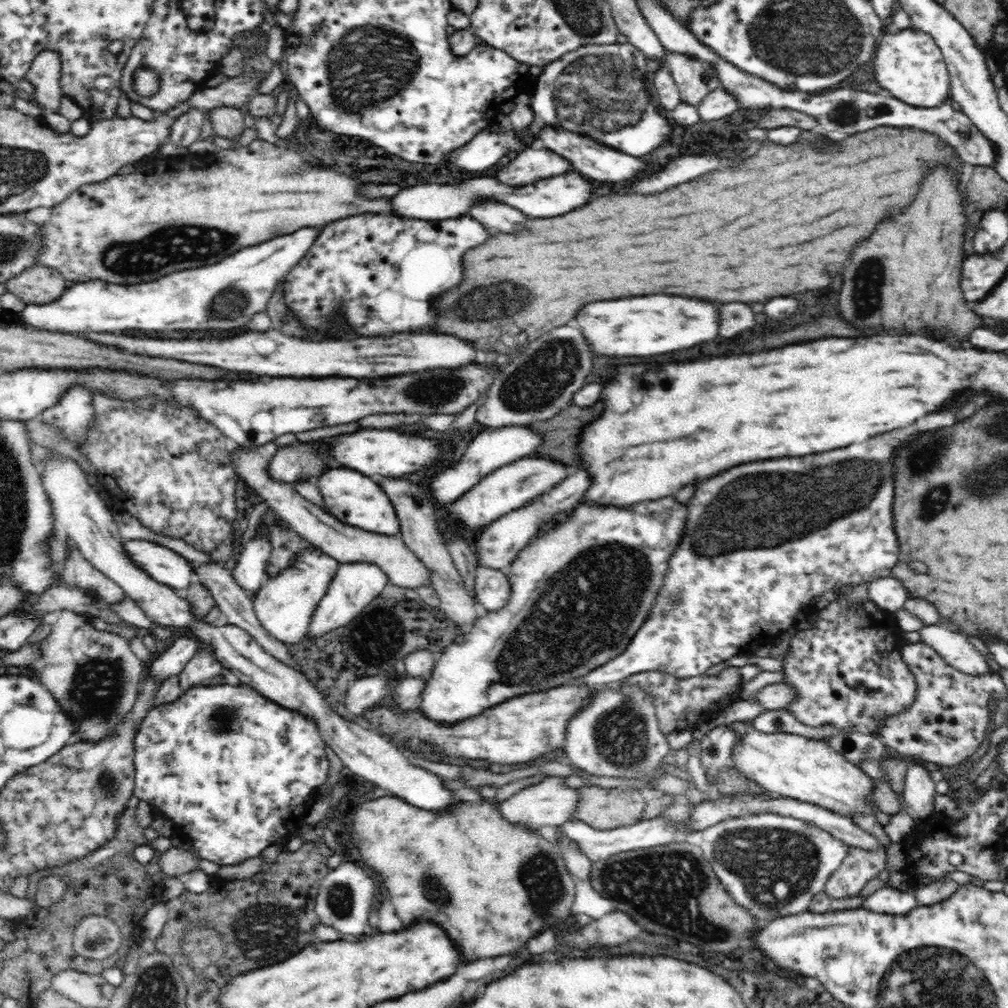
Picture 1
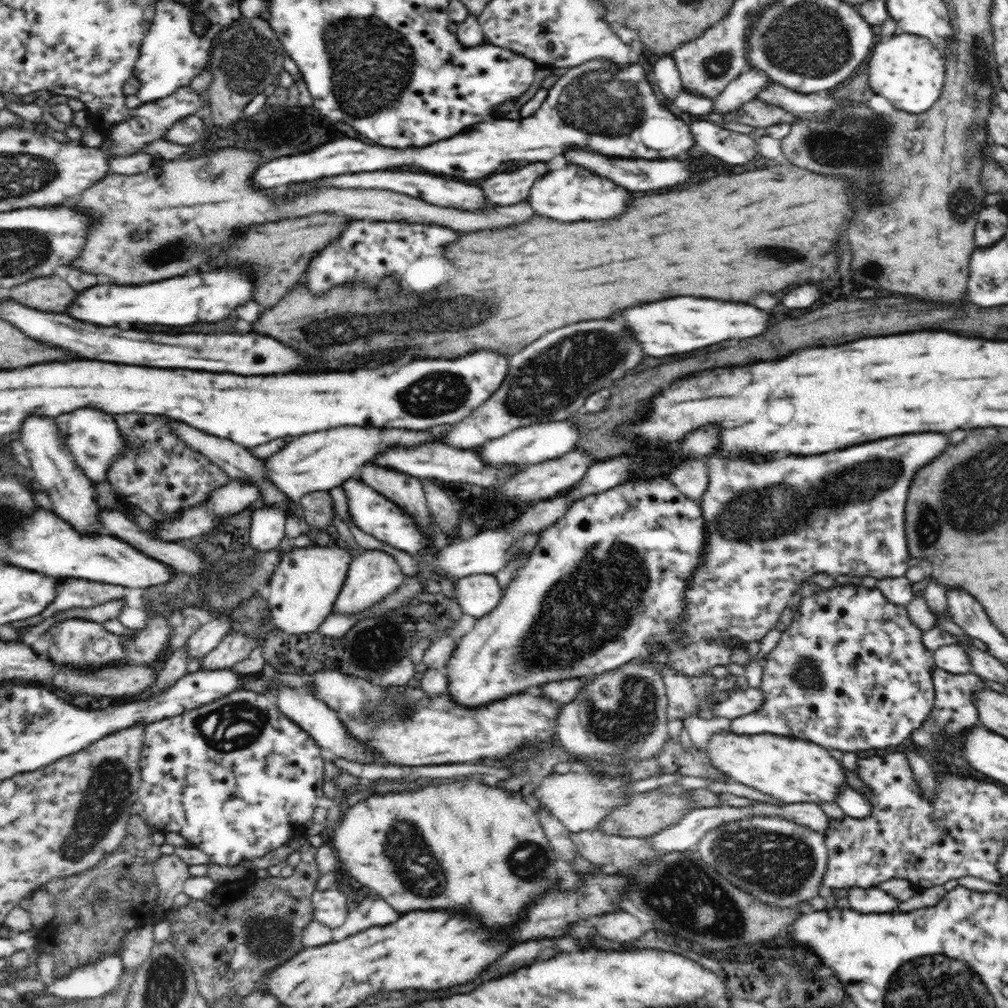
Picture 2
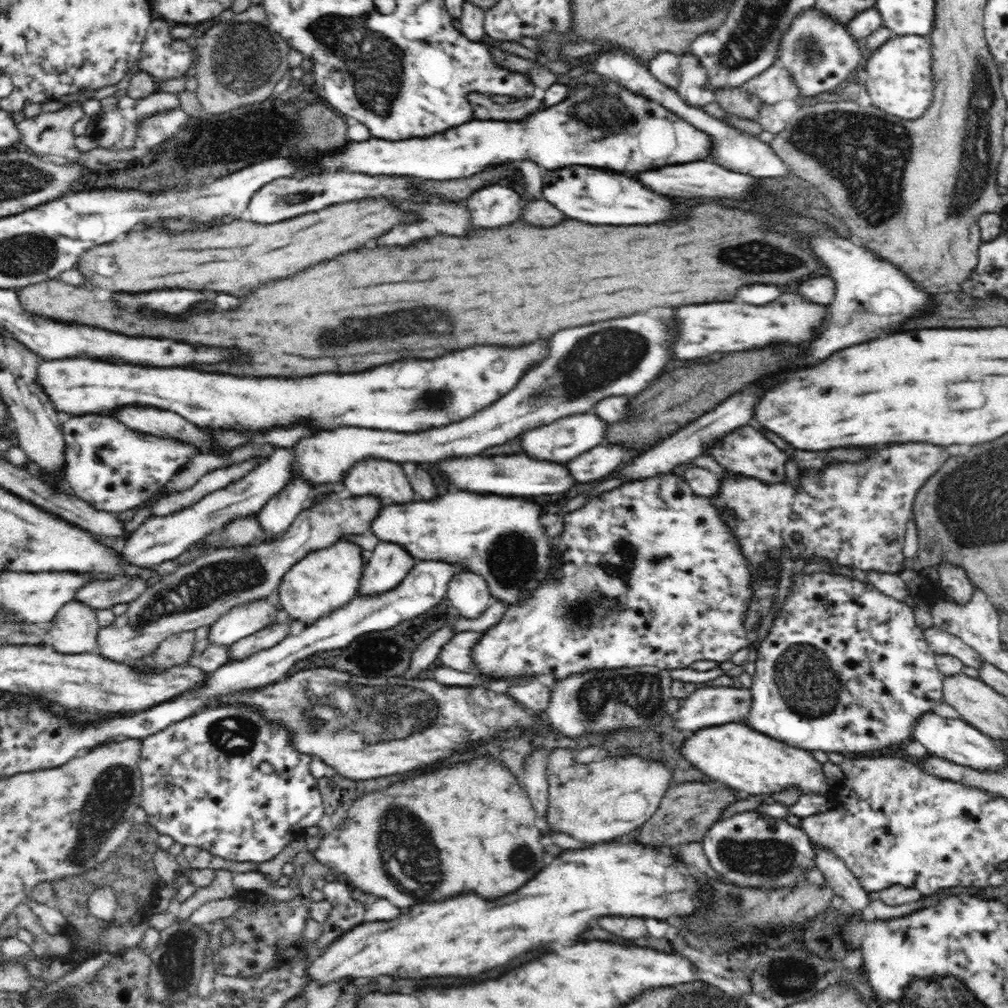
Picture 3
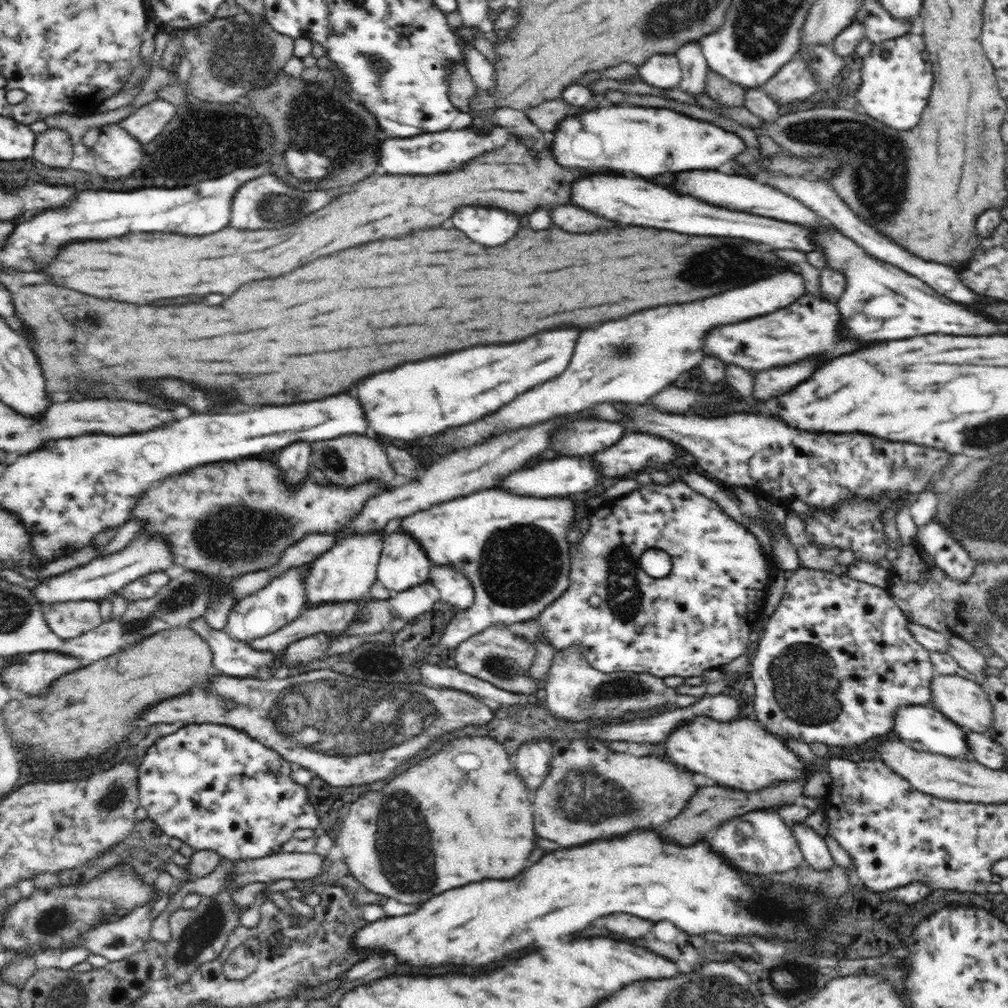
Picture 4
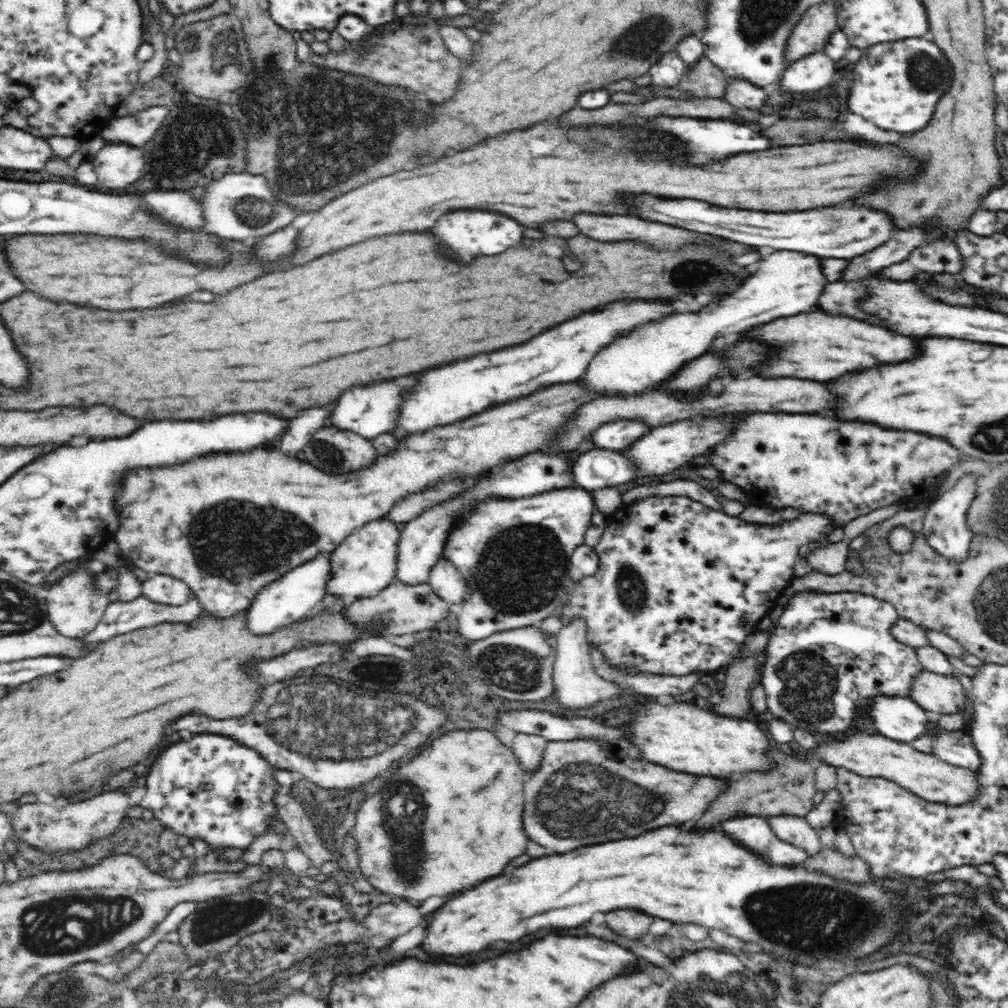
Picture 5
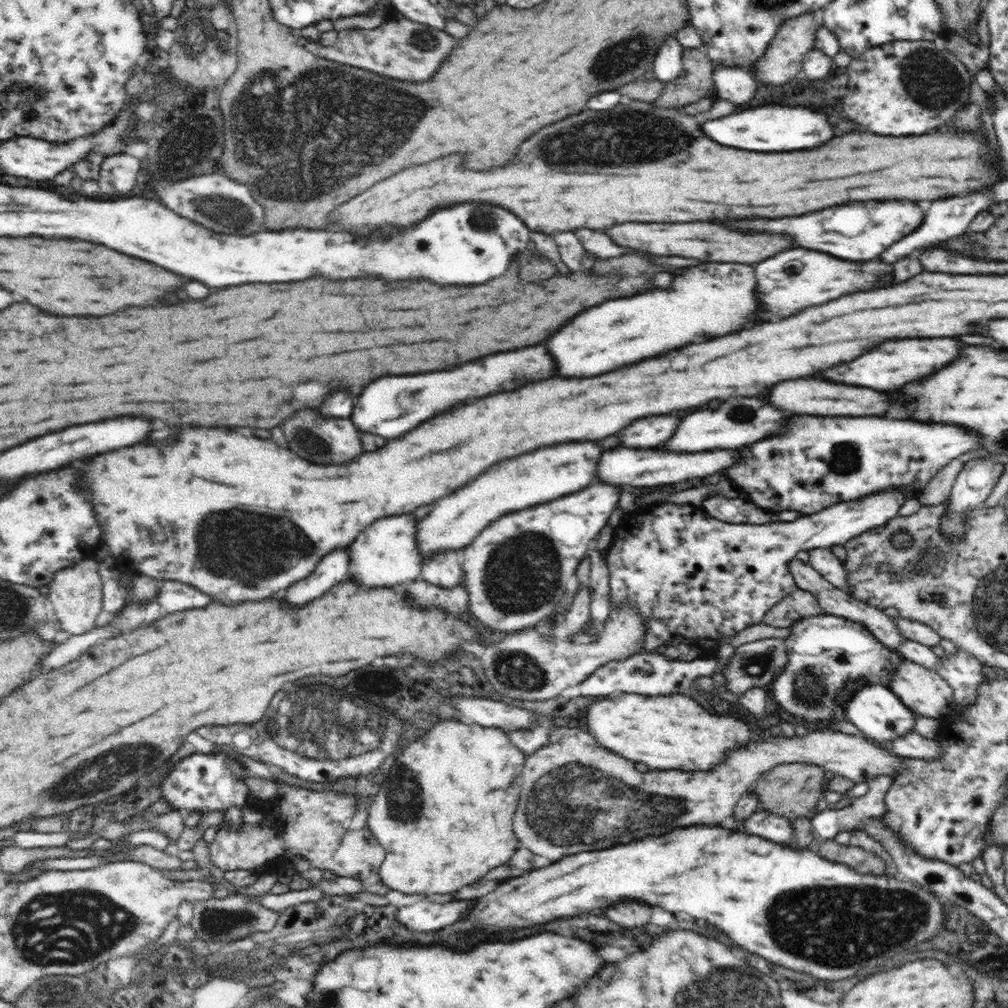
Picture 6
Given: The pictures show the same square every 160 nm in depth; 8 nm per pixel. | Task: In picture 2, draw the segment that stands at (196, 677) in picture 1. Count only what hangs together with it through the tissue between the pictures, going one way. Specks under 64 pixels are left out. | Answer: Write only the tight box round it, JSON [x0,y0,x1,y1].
[202,633,252,670]

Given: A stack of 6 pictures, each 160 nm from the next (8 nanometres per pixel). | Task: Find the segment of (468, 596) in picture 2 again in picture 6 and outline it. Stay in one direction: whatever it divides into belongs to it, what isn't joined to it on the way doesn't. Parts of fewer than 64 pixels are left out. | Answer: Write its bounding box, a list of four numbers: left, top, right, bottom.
[420,550,463,588]

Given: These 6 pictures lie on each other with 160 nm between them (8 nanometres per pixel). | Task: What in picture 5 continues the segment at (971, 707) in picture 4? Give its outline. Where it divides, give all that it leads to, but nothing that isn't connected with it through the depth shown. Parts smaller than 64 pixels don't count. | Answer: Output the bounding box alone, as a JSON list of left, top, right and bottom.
[908,669,969,716]

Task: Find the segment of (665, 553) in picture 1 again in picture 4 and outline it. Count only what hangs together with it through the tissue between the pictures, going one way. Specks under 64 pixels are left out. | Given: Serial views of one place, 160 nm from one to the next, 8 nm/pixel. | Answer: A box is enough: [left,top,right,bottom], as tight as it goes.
[534,480,776,679]

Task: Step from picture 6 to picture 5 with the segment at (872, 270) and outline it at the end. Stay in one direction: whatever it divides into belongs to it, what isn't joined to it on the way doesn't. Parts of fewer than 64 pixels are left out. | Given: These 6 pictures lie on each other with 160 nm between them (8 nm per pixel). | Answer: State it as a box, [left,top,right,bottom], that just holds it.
[582,250,827,395]

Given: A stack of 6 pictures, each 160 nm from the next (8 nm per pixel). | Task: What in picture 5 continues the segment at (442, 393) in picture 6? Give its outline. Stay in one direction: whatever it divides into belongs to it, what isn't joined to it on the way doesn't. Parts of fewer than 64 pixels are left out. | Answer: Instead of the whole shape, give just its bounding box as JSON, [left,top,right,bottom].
[330,382,406,438]

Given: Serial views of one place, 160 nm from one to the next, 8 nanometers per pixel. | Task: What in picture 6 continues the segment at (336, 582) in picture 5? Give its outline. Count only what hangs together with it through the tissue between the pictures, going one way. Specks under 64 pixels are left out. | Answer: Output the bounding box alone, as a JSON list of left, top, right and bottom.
[347,514,423,586]

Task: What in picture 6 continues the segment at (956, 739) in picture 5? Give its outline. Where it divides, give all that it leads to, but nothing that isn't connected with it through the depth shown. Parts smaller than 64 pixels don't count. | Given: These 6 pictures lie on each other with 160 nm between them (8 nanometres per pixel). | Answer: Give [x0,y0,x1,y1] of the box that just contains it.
[891,731,943,759]

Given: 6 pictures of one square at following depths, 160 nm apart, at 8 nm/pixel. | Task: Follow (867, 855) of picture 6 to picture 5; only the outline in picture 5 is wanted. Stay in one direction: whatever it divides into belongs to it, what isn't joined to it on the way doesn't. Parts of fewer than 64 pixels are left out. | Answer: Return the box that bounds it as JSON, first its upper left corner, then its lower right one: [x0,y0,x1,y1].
[801,847,872,884]

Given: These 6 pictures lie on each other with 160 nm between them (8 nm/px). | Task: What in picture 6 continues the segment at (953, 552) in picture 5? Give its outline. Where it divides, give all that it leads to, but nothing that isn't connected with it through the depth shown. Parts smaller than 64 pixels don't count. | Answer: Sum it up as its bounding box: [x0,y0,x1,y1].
[940,457,1004,537]

